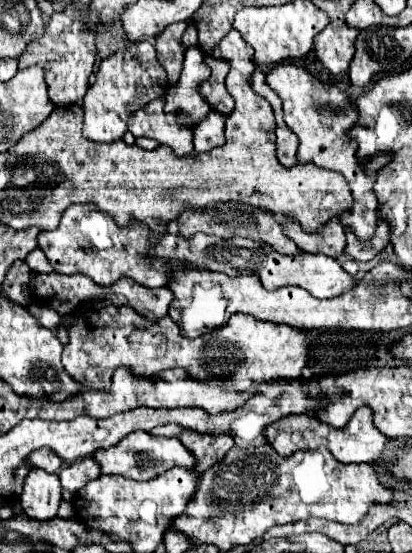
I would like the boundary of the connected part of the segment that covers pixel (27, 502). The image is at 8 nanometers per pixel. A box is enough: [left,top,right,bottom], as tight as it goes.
[20,469,62,521]

